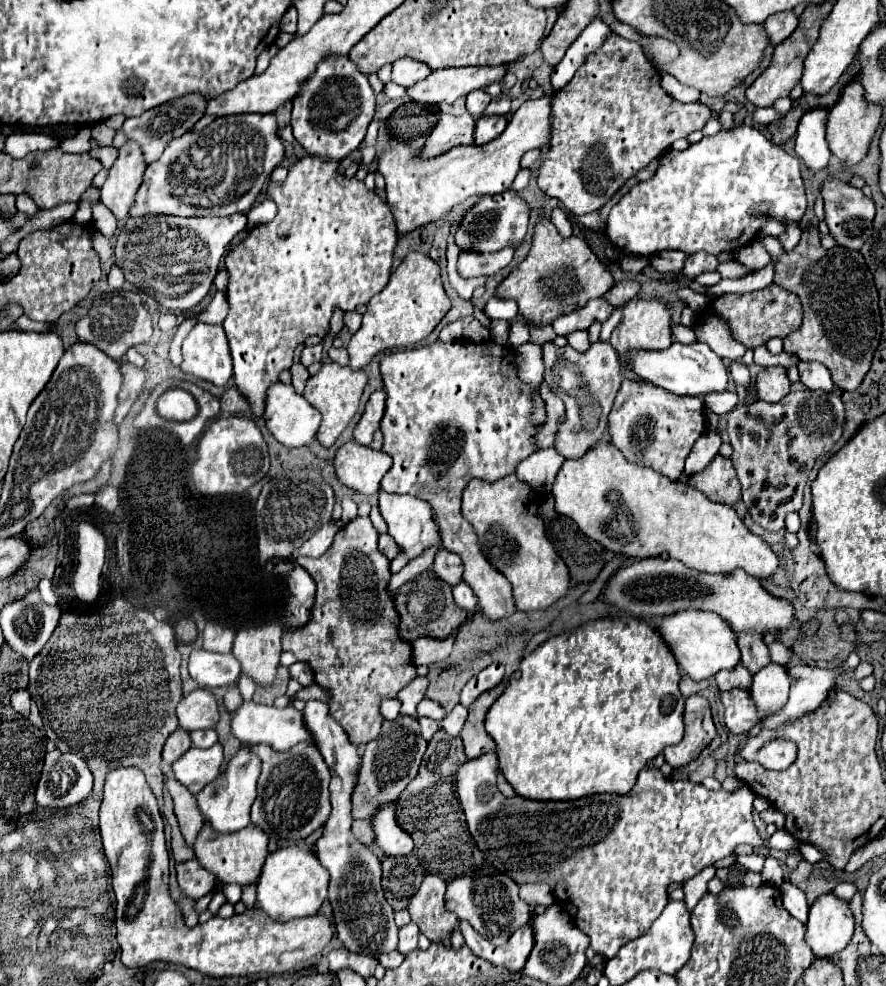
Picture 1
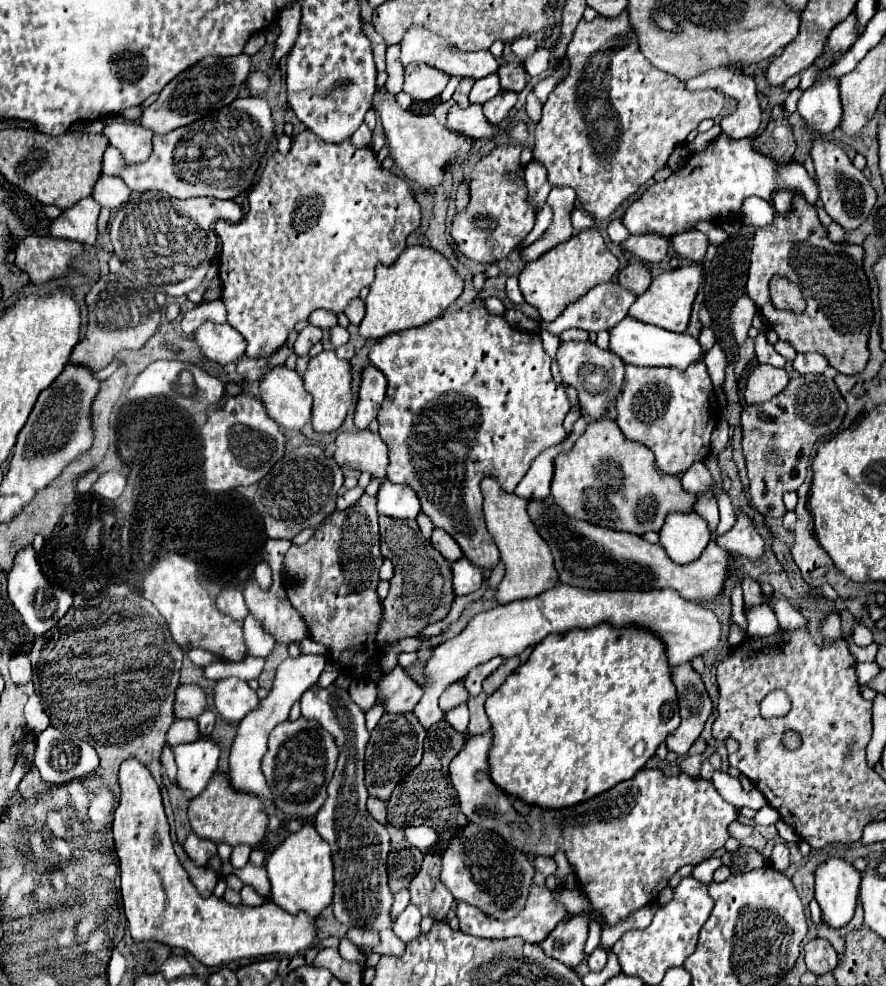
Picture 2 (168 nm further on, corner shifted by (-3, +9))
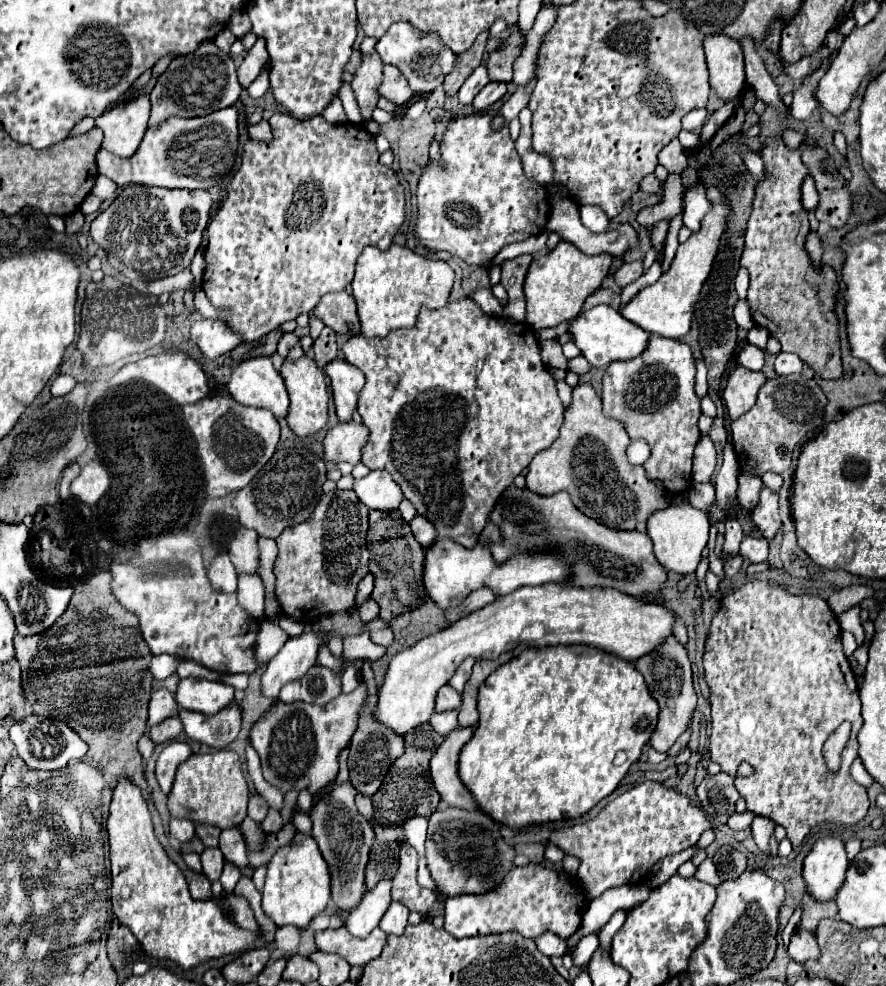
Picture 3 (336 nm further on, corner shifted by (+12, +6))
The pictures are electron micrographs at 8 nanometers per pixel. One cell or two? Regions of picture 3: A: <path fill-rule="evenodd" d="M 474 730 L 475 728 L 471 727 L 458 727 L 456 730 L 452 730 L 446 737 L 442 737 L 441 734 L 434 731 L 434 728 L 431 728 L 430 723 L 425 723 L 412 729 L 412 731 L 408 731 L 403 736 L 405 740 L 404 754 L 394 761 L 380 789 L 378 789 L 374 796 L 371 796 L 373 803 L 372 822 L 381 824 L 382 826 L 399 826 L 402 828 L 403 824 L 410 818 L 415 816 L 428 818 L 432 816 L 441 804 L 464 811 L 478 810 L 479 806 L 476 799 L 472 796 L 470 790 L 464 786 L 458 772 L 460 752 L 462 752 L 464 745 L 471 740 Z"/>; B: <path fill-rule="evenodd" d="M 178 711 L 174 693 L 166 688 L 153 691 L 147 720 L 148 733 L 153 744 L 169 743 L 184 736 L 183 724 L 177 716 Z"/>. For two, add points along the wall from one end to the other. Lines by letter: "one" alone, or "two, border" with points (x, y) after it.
A: two, border (444, 737), (435, 750), (435, 754), (429, 760), (431, 780), (442, 803)
B: two, border (176, 715), (168, 716), (161, 722), (148, 728)

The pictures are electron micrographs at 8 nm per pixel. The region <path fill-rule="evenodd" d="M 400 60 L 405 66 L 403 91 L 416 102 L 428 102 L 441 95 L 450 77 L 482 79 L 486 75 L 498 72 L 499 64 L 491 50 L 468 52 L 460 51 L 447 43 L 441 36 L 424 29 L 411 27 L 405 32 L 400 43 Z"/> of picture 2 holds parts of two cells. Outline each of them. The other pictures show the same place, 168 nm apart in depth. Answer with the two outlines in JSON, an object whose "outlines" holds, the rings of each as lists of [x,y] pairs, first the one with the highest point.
{"outlines":[[[[411,27],[405,32],[400,43],[400,60],[403,66],[415,63],[425,63],[450,77],[482,79],[486,75],[498,72],[499,64],[492,55],[491,50],[468,52],[460,51],[447,43],[441,36],[424,29],[424,27]]],[[[425,63],[406,65],[403,91],[416,102],[428,102],[441,95],[450,76]]]]}

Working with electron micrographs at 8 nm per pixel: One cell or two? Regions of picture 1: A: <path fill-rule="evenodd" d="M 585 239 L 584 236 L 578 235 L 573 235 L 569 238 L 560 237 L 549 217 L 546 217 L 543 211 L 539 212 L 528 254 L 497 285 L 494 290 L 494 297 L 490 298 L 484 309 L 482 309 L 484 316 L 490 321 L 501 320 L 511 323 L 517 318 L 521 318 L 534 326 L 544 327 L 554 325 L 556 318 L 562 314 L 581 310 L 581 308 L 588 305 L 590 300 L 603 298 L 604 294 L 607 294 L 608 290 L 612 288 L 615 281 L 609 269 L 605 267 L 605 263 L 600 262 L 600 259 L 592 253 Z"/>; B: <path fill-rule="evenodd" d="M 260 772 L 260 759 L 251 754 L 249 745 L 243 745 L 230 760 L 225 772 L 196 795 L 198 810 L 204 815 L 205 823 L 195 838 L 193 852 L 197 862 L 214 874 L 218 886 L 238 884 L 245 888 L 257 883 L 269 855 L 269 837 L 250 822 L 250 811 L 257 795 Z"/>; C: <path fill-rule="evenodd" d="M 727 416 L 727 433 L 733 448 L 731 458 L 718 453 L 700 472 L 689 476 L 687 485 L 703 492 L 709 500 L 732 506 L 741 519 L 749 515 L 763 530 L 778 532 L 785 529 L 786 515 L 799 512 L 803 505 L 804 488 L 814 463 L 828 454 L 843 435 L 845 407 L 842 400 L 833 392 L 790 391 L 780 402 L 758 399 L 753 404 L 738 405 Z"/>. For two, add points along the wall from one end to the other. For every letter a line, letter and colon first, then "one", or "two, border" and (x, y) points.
A: two, border (494, 297), (511, 299), (516, 305), (519, 317)
B: two, border (205, 823), (207, 822), (219, 833), (231, 833), (250, 824)
C: two, border (731, 458), (740, 485), (741, 499), (749, 514)

